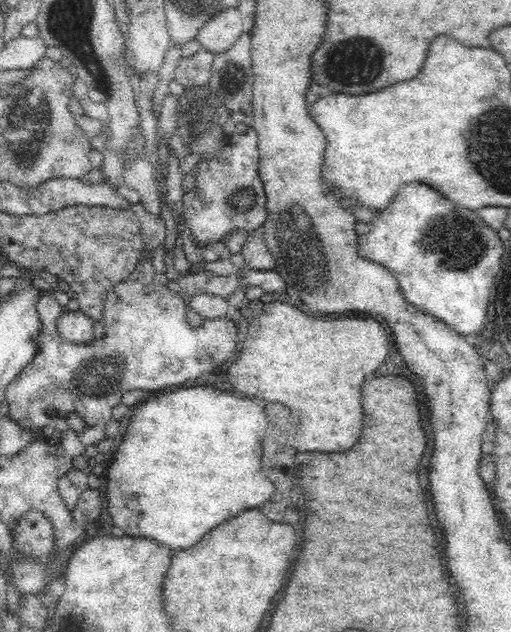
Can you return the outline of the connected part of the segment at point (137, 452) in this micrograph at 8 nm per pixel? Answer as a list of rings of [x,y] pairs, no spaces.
[[[212,386],[176,390],[136,403],[124,440],[116,448],[108,470],[106,496],[110,502],[110,521],[130,536],[152,538],[172,550],[184,550],[196,544],[210,528],[216,528],[238,512],[256,509],[277,498],[274,485],[260,472],[264,424],[264,412],[252,400],[236,398]]]

